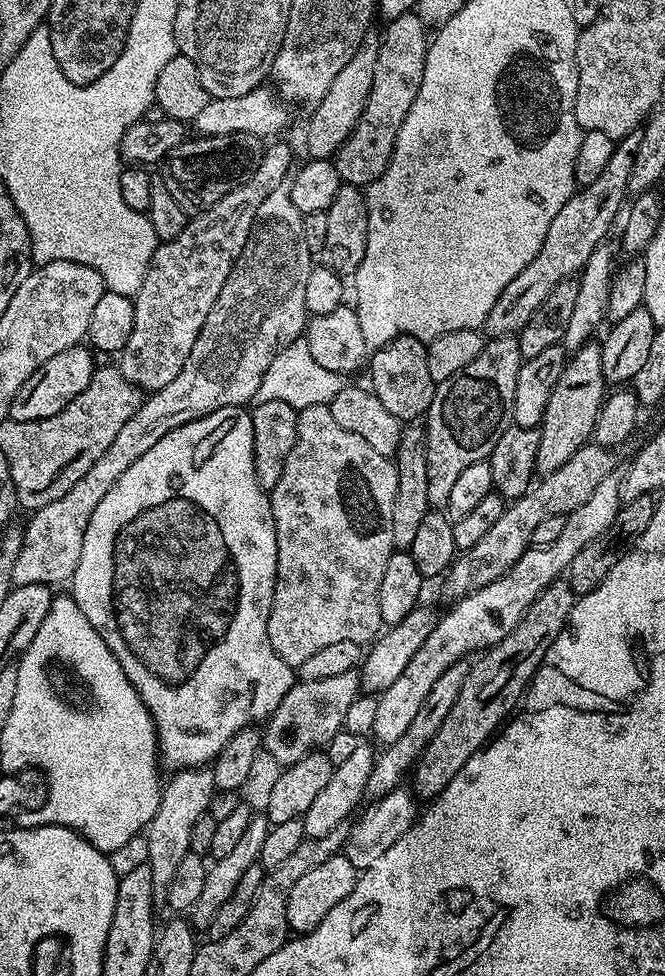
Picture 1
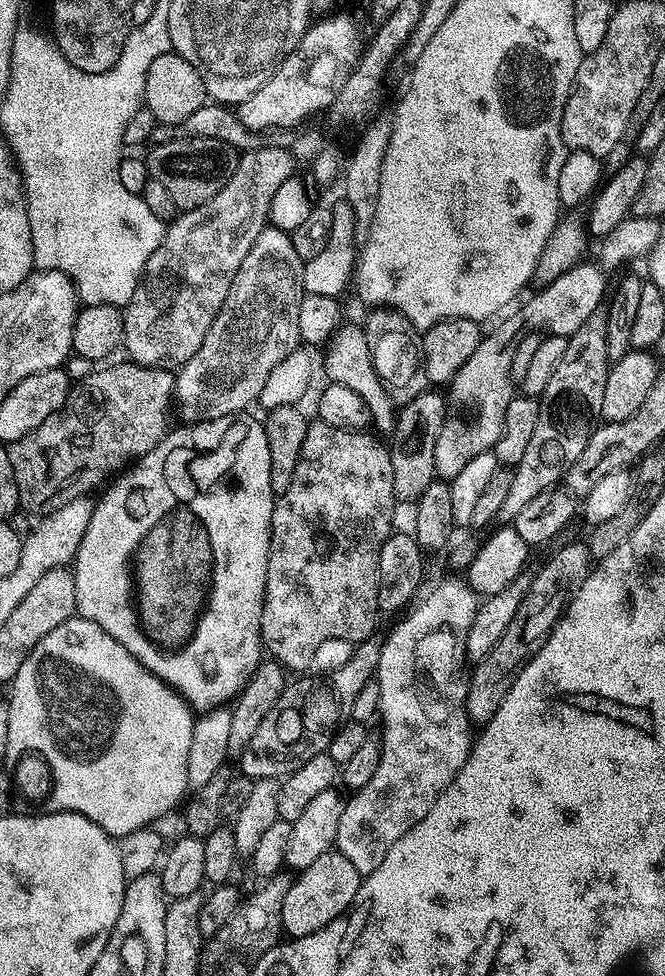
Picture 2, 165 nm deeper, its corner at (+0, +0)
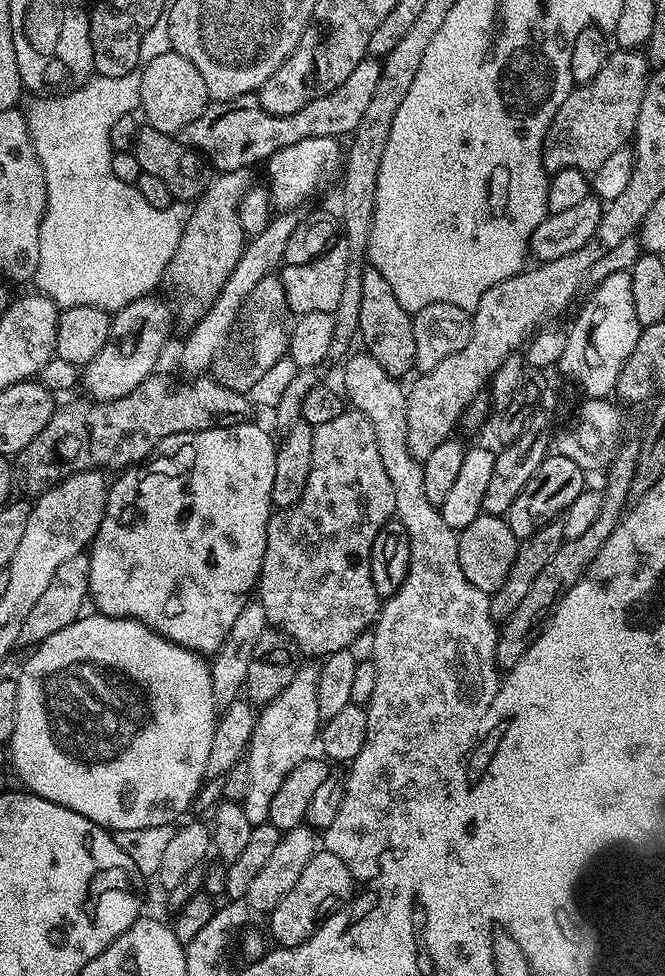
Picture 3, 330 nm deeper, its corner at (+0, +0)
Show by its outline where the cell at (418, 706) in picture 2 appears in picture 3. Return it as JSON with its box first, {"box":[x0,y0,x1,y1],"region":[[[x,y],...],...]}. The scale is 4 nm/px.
{"box":[322,354,502,882],"region":[[[367,354],[361,356],[352,356],[344,364],[344,388],[342,387],[343,395],[346,397],[347,403],[353,409],[362,414],[366,414],[366,418],[374,426],[374,438],[378,438],[378,454],[382,457],[382,466],[386,466],[386,475],[390,477],[390,486],[394,486],[394,506],[396,507],[395,519],[402,522],[402,526],[406,526],[406,534],[410,538],[410,566],[406,574],[406,582],[402,582],[402,586],[394,593],[393,596],[387,597],[383,601],[380,615],[374,621],[374,631],[372,636],[372,652],[370,658],[374,662],[374,666],[378,670],[378,682],[374,685],[374,694],[368,700],[366,709],[368,717],[366,718],[366,734],[365,741],[362,743],[362,750],[358,751],[358,756],[353,758],[351,763],[347,765],[348,777],[343,777],[344,797],[340,802],[338,814],[334,814],[334,822],[330,822],[330,826],[323,829],[322,844],[330,854],[334,854],[334,858],[342,858],[342,862],[346,862],[346,870],[350,870],[353,881],[371,882],[374,877],[380,872],[380,860],[393,847],[392,839],[396,836],[396,827],[404,820],[404,804],[400,801],[400,791],[403,788],[411,786],[415,780],[436,780],[440,776],[440,771],[447,764],[456,764],[465,759],[469,755],[470,749],[477,743],[478,733],[481,731],[480,723],[486,714],[486,710],[490,710],[490,702],[494,702],[496,692],[500,688],[502,679],[501,669],[496,663],[496,637],[498,635],[497,621],[493,620],[490,614],[490,596],[489,593],[478,590],[474,585],[466,580],[466,575],[462,572],[462,566],[459,565],[459,542],[457,540],[457,529],[446,526],[446,522],[442,518],[439,507],[430,502],[430,497],[426,494],[426,485],[422,474],[424,473],[424,465],[421,461],[413,456],[410,446],[408,445],[408,431],[406,430],[406,388],[397,377],[386,374],[386,370],[382,370],[382,366],[378,366],[378,362],[374,362],[374,358]]]}

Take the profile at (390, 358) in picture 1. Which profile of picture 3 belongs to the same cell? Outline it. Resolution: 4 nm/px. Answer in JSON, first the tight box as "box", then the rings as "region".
{"box":[359,266,416,378],"region":[[[368,266],[361,271],[362,280],[362,302],[359,339],[364,339],[367,355],[374,358],[374,362],[378,362],[378,366],[382,366],[382,370],[386,370],[386,374],[397,378],[404,378],[409,371],[413,371],[416,359],[414,358],[414,330],[412,329],[412,316],[406,310],[402,310],[402,306],[398,302],[398,297],[394,295],[394,290],[390,290],[390,282],[386,282],[386,278],[382,278],[382,274],[377,268]]]}

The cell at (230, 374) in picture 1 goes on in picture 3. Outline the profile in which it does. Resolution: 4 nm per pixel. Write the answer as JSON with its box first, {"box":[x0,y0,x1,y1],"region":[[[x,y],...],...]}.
{"box":[214,275,290,393],"region":[[[279,275],[262,278],[262,282],[250,290],[242,306],[236,327],[232,329],[228,343],[214,365],[214,379],[230,390],[248,393],[250,386],[254,386],[254,382],[258,382],[258,378],[274,366],[274,362],[288,356],[289,331],[290,313]]]}

